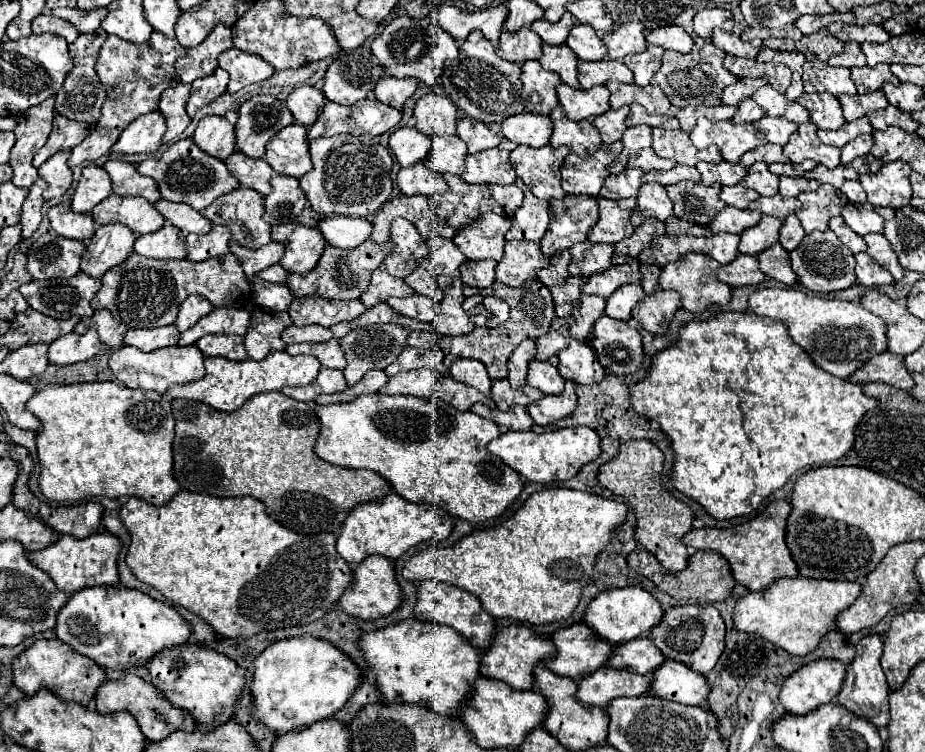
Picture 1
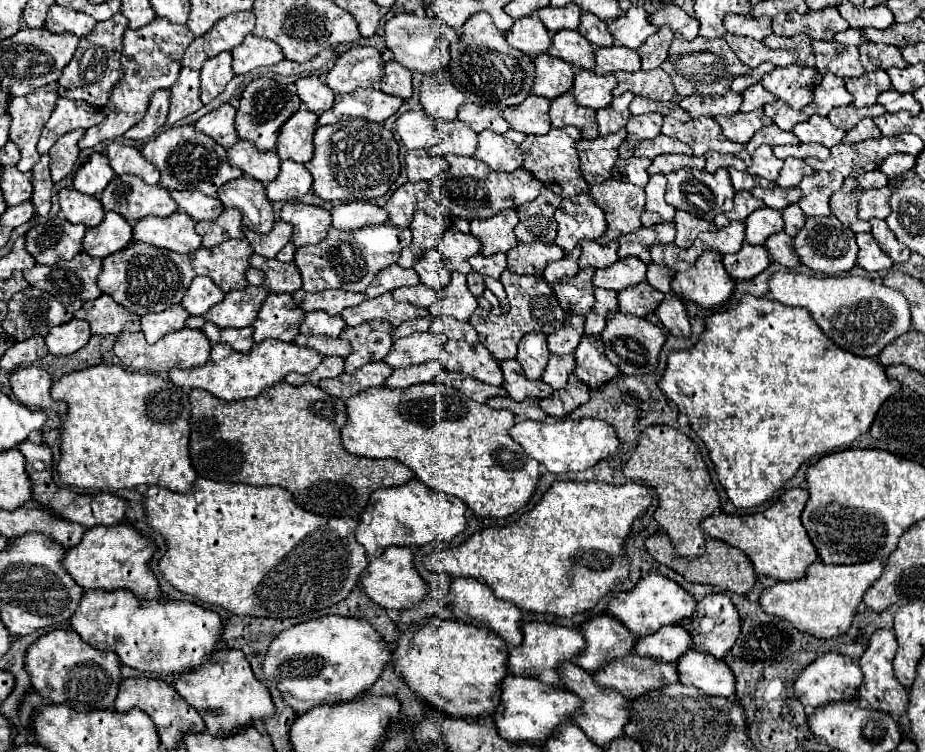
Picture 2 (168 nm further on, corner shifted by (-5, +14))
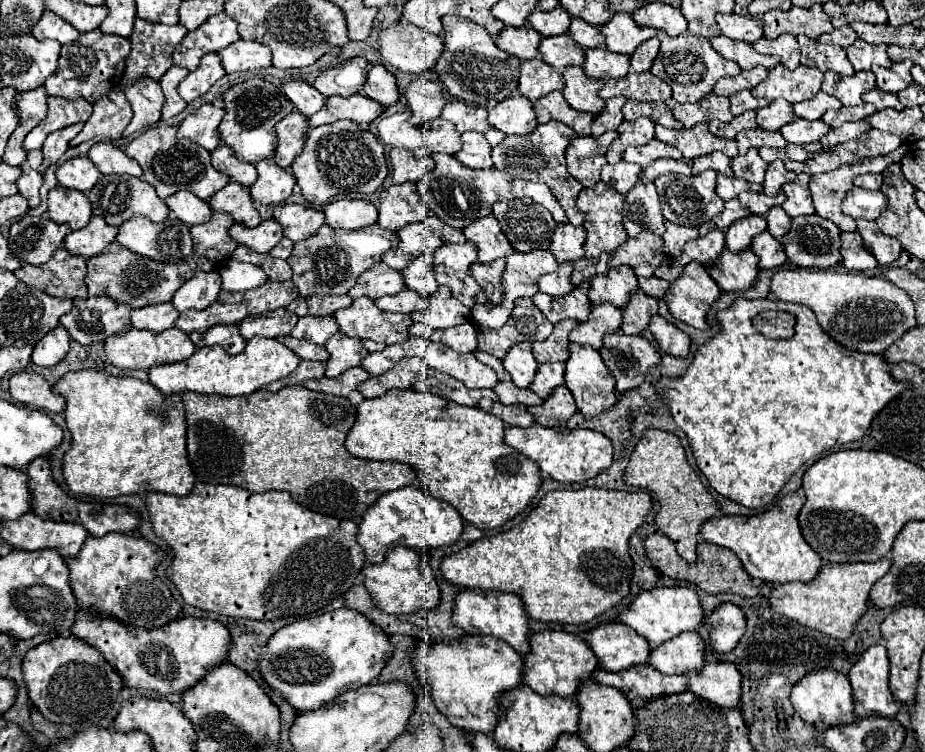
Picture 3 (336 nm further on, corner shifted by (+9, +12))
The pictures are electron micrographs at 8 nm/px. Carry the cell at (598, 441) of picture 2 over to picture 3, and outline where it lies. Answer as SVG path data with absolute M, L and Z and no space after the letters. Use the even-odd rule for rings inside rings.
M534 424L530 428L514 428L508 426L504 432L504 442L524 454L526 458L534 460L542 472L546 472L550 478L558 482L586 482L594 476L598 476L602 470L606 470L612 464L612 444L610 440L594 430L576 430L568 432L562 428L544 428L540 424Z

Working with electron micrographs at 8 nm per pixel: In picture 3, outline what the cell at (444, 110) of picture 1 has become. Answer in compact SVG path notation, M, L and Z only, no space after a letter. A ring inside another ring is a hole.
M416 78L414 82L410 82L410 86L406 88L406 100L412 110L412 124L416 126L438 118L440 110L446 104L440 84L426 78Z

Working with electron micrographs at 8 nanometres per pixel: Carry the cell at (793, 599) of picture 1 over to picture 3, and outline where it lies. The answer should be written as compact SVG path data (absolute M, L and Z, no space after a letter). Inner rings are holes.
M890 558L872 563L824 564L820 574L810 582L788 582L774 588L770 596L770 606L790 620L820 630L832 638L846 640L854 632L856 622L868 610L870 588L888 572L888 566Z

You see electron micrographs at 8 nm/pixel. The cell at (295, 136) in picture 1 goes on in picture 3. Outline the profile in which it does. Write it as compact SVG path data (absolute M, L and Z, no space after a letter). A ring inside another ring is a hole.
M290 112L286 118L282 118L276 124L278 148L274 154L274 162L280 168L290 168L294 156L302 152L302 146L306 142L308 132L310 132L308 118L300 112Z

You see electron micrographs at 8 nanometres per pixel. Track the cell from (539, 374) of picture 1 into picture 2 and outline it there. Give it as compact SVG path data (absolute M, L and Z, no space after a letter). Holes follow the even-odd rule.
M550 354L550 360L542 374L542 380L546 384L550 384L554 390L560 390L566 386L572 370L574 370L574 354L566 354L566 356Z

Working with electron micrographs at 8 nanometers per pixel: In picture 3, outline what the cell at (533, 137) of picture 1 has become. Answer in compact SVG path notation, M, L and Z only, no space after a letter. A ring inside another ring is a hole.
M510 96L488 110L488 122L504 134L528 134L538 122L532 102L524 96Z

